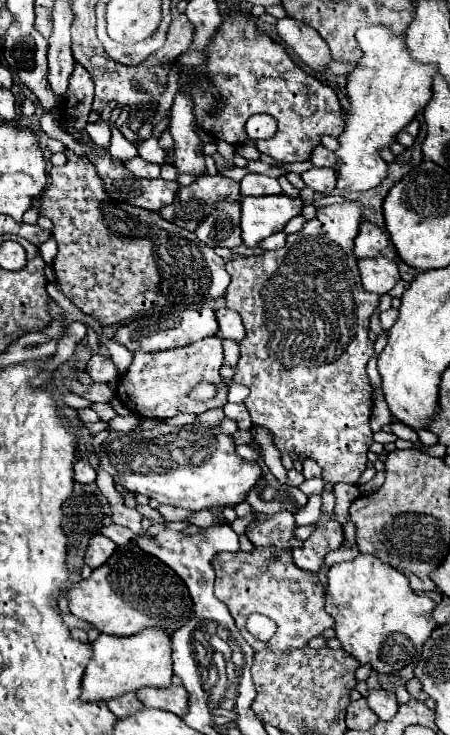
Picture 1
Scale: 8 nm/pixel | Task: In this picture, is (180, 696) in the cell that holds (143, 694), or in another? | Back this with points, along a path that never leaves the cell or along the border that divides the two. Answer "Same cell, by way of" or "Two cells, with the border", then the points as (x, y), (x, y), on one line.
Same cell, by way of (162, 696)

